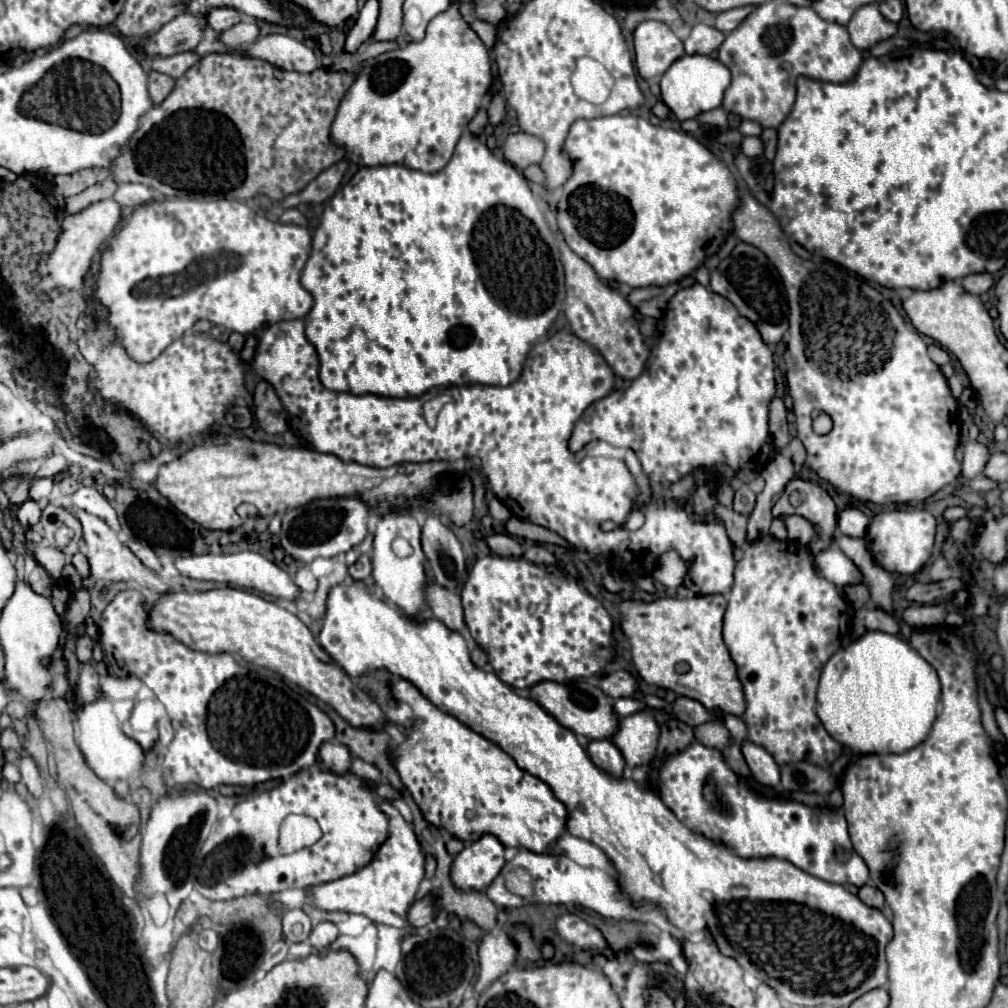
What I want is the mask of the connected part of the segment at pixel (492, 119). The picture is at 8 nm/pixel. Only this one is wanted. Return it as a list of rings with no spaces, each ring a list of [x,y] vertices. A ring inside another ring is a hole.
[[[501,93],[491,95],[491,103],[487,103],[487,113],[489,113],[489,123],[497,125],[503,115],[505,115],[505,99]]]

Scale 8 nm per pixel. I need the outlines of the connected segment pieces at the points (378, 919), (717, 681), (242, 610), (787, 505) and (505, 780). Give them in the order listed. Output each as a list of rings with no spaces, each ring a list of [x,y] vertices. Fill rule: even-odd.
[[[389,801],[381,803],[381,811],[389,817],[389,839],[381,845],[375,859],[349,877],[341,877],[337,881],[311,887],[311,893],[319,909],[361,913],[375,923],[407,929],[407,911],[415,901],[421,879],[425,877],[425,853],[417,841],[413,827],[401,817],[401,813]]]
[[[703,595],[703,597],[693,597],[693,599],[657,599],[653,603],[623,601],[619,605],[619,611],[623,615],[621,627],[631,641],[633,665],[637,667],[639,675],[647,683],[653,683],[653,685],[671,689],[677,695],[695,699],[709,711],[721,711],[721,713],[731,713],[731,715],[741,717],[745,713],[743,685],[739,681],[737,667],[721,637],[725,609],[727,609],[727,601],[723,599],[723,595]],[[679,663],[687,663],[689,671],[679,673],[677,671]]]
[[[233,587],[205,593],[167,593],[151,609],[151,625],[157,631],[175,635],[195,651],[239,653],[245,661],[271,669],[301,689],[331,705],[347,723],[357,729],[383,731],[389,719],[379,703],[359,689],[349,675],[317,643],[311,629],[285,607]]]
[[[799,477],[791,479],[785,485],[779,501],[773,507],[775,517],[801,515],[817,527],[819,537],[811,543],[813,553],[831,545],[833,531],[835,531],[835,513],[837,507],[833,499],[827,495],[827,491],[823,491],[813,481],[799,479]]]
[[[399,679],[393,685],[393,695],[399,703],[409,703],[415,717],[421,719],[413,725],[411,737],[403,745],[393,747],[391,755],[403,785],[411,791],[415,803],[429,823],[433,823],[435,827],[445,827],[453,837],[461,841],[473,843],[483,835],[495,835],[507,847],[523,847],[533,853],[547,851],[549,845],[557,843],[567,833],[567,807],[551,793],[547,783],[519,769],[517,763],[489,739],[461,725],[451,715],[437,711],[437,707],[433,707],[427,699],[421,699],[421,695],[417,695],[417,691],[409,687],[409,683],[401,683]],[[469,809],[475,811],[473,821],[465,817]]]

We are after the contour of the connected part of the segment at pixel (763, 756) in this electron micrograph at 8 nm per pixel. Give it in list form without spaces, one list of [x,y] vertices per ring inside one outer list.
[[[745,741],[741,745],[741,753],[743,753],[753,777],[761,785],[775,787],[779,783],[779,765],[775,763],[775,759],[769,755],[769,751],[765,747],[755,745],[751,741]]]

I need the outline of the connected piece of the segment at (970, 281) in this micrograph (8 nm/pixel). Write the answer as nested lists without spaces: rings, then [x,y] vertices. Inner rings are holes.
[[[971,273],[971,275],[963,277],[959,283],[961,283],[969,293],[981,295],[981,293],[985,293],[985,291],[991,289],[991,285],[995,283],[995,279],[993,279],[991,273]]]

